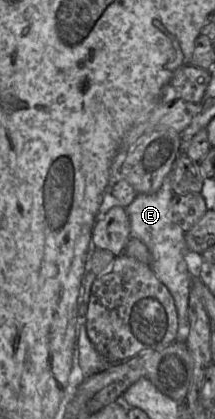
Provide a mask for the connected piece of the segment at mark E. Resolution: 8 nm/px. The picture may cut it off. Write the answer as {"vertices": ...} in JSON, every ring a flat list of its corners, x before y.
{"vertices":[[170,174,164,179,160,189,153,194,138,194,133,202,125,207,131,226,131,237,143,242,149,249,153,261,150,268,156,277,170,291,178,314,178,331,175,342,186,342,190,332,189,295,194,278,199,278,198,255,192,253,185,240,185,232,174,222,171,212,173,190]]}

